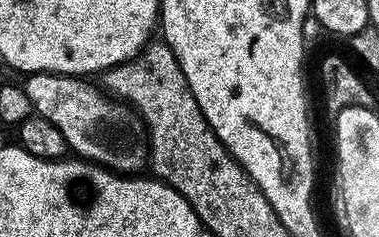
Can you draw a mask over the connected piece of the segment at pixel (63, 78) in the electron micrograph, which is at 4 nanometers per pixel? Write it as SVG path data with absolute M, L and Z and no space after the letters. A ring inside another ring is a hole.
M36 71L25 76L24 88L31 101L33 114L44 117L64 133L67 148L77 158L96 163L115 173L142 173L148 167L148 136L142 116L130 106L111 97L105 90L93 87L93 82L76 75L57 75L51 71Z

